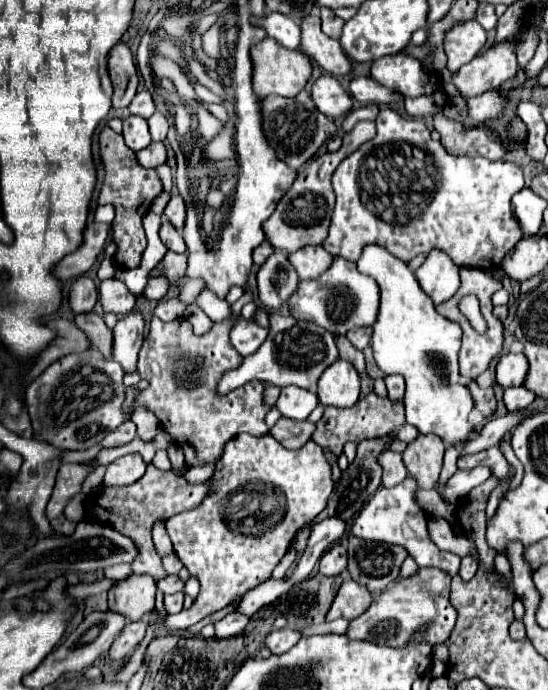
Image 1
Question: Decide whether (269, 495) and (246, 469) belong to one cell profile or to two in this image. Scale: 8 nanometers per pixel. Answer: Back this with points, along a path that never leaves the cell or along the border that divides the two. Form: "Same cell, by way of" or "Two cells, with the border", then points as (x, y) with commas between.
Same cell, by way of (257, 483)

